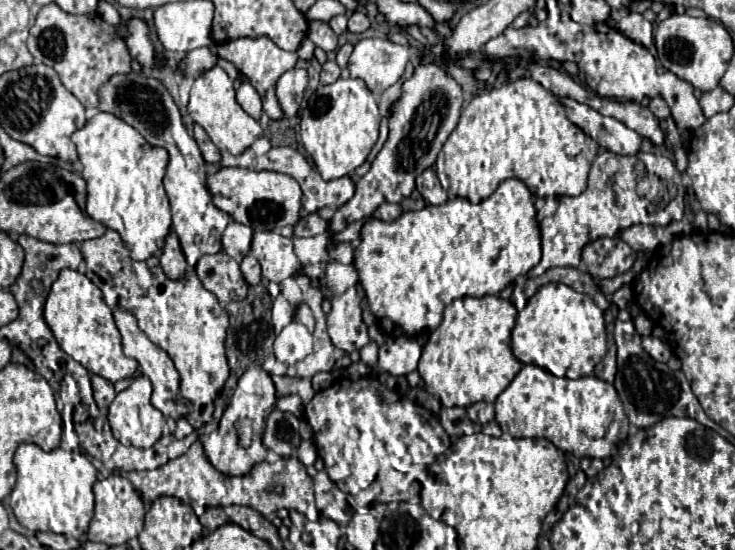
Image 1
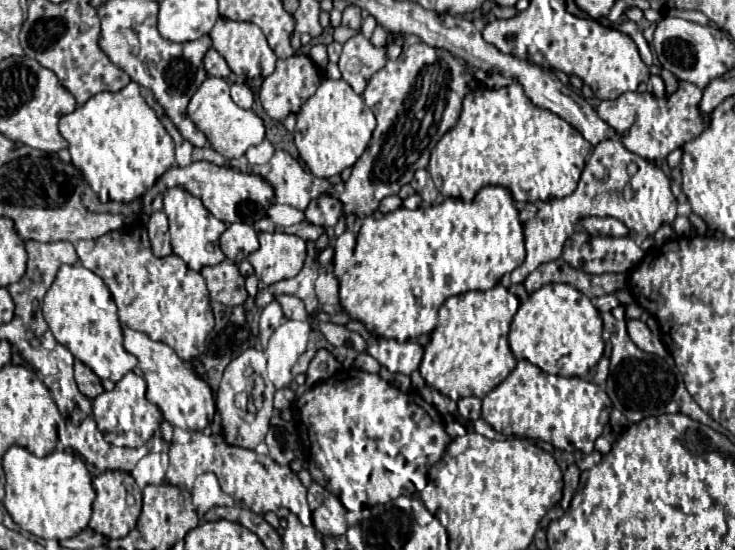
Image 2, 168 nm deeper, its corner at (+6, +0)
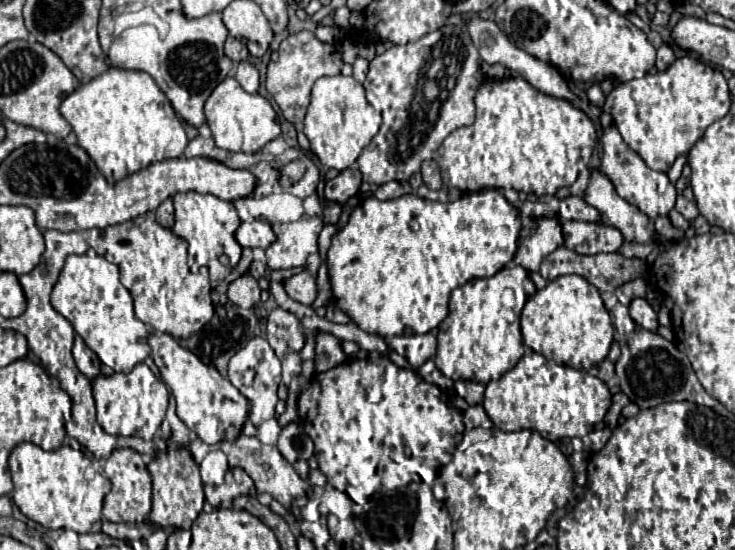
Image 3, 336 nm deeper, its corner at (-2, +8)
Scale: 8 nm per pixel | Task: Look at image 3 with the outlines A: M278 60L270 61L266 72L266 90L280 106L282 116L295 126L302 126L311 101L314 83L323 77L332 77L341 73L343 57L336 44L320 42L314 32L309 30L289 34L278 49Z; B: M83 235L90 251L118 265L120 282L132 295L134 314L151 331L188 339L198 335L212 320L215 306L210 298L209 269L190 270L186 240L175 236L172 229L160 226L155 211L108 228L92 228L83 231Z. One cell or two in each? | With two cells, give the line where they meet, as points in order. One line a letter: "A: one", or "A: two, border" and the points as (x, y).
A: one
B: one

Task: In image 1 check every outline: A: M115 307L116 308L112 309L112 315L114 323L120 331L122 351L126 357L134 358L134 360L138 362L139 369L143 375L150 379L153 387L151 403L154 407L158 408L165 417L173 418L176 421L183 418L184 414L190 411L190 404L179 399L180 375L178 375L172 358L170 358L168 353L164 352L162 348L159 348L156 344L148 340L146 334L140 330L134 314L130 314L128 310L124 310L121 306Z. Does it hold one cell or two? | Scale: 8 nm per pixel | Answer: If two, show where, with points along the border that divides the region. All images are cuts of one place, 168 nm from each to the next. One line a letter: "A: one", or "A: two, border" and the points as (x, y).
A: one

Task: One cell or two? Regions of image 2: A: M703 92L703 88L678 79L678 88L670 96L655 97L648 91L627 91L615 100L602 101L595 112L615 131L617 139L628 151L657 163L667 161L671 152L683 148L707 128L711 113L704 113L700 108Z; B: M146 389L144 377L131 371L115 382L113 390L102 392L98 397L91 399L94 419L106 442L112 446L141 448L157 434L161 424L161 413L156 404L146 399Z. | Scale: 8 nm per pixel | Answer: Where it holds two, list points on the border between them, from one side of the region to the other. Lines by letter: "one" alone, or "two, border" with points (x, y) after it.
A: one
B: one

